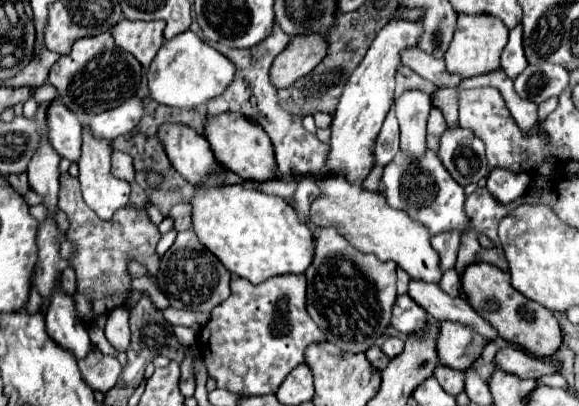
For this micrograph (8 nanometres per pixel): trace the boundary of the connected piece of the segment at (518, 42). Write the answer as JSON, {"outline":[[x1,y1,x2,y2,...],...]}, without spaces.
{"outline":[[521,25,511,29,509,33,509,43,503,49,501,55,501,69,507,73,507,77,517,77,523,69,527,67,527,59,523,55,523,31]]}

